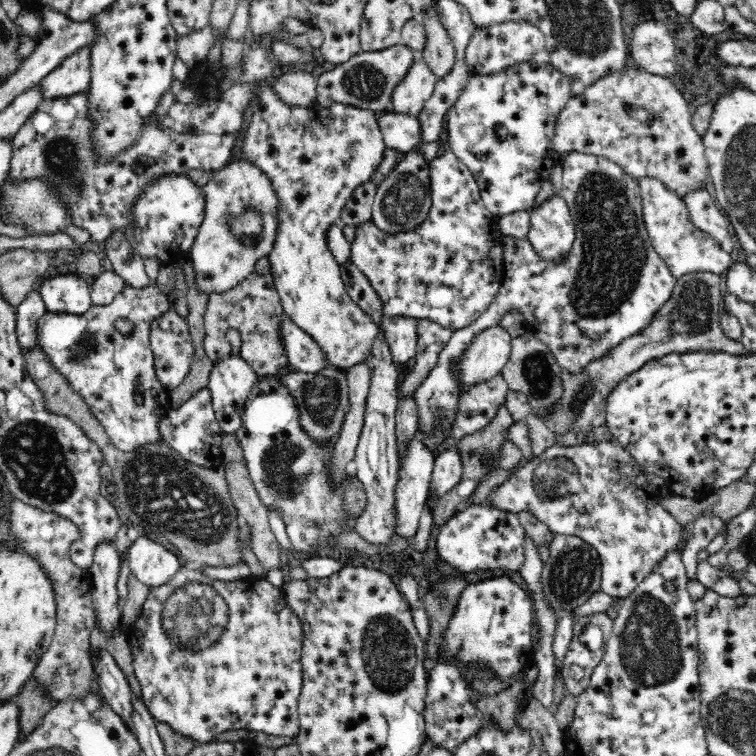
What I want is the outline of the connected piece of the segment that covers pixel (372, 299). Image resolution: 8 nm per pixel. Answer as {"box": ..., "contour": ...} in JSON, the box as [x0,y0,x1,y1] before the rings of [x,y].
{"box":[340,260,383,325],"contour":[[[349,260],[340,266],[342,281],[349,298],[366,314],[370,315],[378,325],[383,322],[382,302],[376,295],[367,277]]]}

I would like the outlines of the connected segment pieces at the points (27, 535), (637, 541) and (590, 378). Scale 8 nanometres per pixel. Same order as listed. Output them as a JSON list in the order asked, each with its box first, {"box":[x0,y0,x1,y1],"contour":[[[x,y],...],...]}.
[{"box":[10,498,95,703],"contour":[[[15,498],[10,502],[10,530],[19,548],[35,558],[49,574],[56,597],[57,625],[53,641],[38,661],[32,677],[37,678],[41,688],[53,698],[54,703],[72,696],[82,698],[93,679],[88,648],[91,646],[90,637],[95,624],[95,609],[88,569],[72,563],[68,557],[70,545],[82,537],[80,529],[71,520],[55,512],[44,511]]]},{"box":[488,434,683,599],"contour":[[[611,434],[611,437],[606,440],[598,441],[594,437],[591,442],[581,439],[575,445],[548,447],[538,458],[524,461],[510,474],[507,481],[492,491],[488,498],[491,500],[491,504],[508,512],[516,513],[529,510],[540,522],[546,524],[548,529],[555,535],[576,536],[587,542],[593,549],[596,549],[601,562],[600,591],[612,597],[624,599],[654,572],[654,569],[668,556],[668,553],[676,551],[676,546],[679,545],[681,533],[683,532],[682,525],[660,504],[659,498],[662,495],[657,487],[648,481],[646,478],[647,473],[643,466]]]},{"box":[542,272,752,437],"contour":[[[694,272],[685,274],[677,280],[672,298],[658,312],[654,322],[650,322],[648,330],[644,330],[640,336],[630,337],[623,340],[618,346],[612,347],[609,353],[599,361],[592,361],[588,366],[577,375],[567,374],[564,380],[564,398],[559,407],[546,418],[542,418],[560,436],[566,430],[575,430],[580,437],[591,431],[594,426],[604,426],[608,398],[616,390],[626,377],[634,371],[640,370],[648,361],[663,357],[670,353],[685,353],[692,351],[704,352],[724,352],[731,355],[746,355],[752,353],[742,342],[734,341],[723,334],[721,328],[720,308],[722,308],[722,290],[720,290],[720,276],[710,272]]]}]

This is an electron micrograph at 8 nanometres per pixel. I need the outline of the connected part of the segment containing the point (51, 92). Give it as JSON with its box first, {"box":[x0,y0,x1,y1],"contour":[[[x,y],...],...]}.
{"box":[40,48,90,98],"contour":[[[90,48],[78,50],[45,76],[40,83],[42,96],[66,98],[86,93],[90,84]]]}

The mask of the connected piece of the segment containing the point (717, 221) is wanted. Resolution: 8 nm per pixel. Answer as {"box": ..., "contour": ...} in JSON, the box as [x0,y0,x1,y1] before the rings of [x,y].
{"box":[683,189,734,254],"contour":[[[700,189],[688,193],[683,198],[684,204],[689,212],[692,224],[712,237],[720,249],[728,254],[734,250],[734,243],[732,243],[732,234],[728,226],[731,223],[725,215],[720,213],[716,207],[714,198],[710,196],[706,189]]]}

